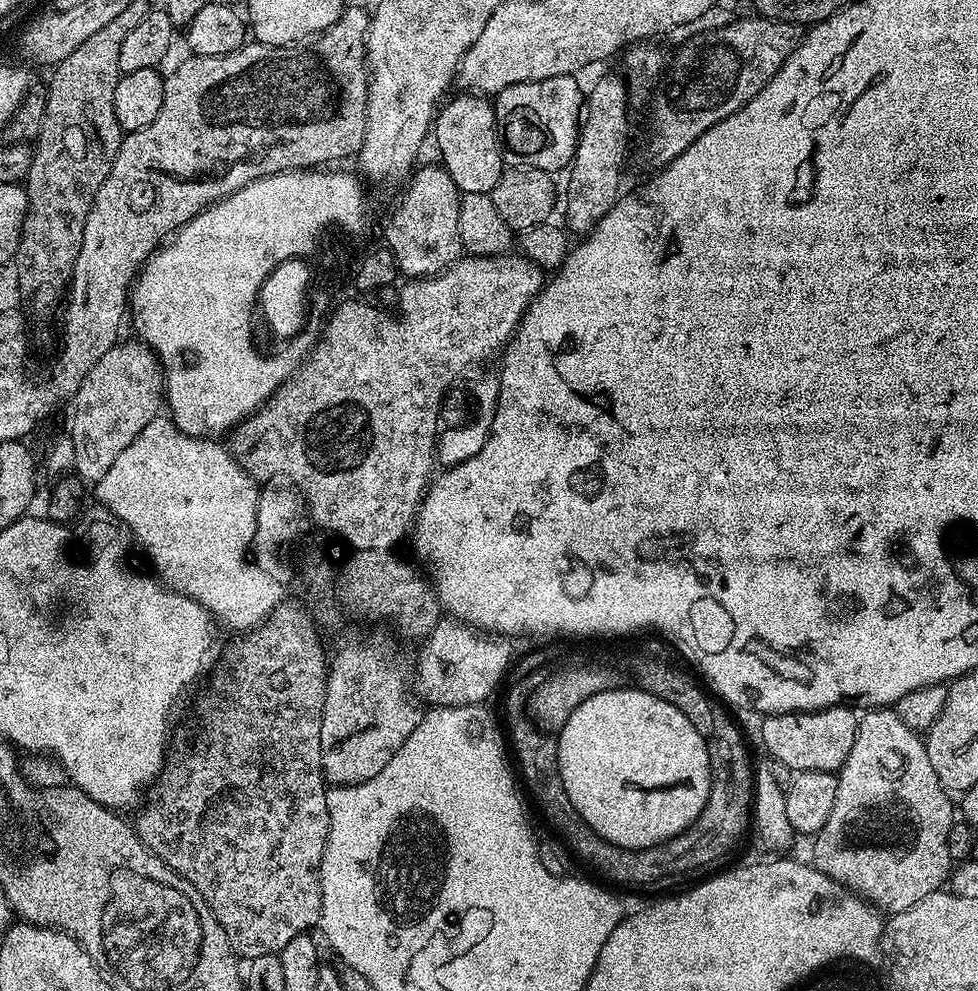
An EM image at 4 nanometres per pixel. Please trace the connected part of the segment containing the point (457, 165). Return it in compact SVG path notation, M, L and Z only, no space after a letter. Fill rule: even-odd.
M483 94L460 95L464 96L456 96L452 101L449 99L436 114L434 140L436 136L436 148L440 151L439 163L448 171L450 178L454 178L454 186L462 194L465 192L470 194L487 192L490 194L494 190L494 186L498 186L498 178L502 178L506 167L506 161L504 161L506 152L502 147L500 132L496 128L496 105Z

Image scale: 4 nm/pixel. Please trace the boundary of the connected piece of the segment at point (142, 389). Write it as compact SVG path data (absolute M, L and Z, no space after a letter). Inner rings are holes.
M117 342L98 363L90 374L82 378L76 395L70 401L72 408L72 432L76 459L75 475L85 482L100 480L111 464L142 434L146 422L161 415L166 400L164 370L156 359L155 352L143 342L124 344ZM161 404L161 408L160 408Z

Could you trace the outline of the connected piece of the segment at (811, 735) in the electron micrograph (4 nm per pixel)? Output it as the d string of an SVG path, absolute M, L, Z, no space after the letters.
M848 706L823 708L817 712L787 712L777 716L764 716L760 724L760 740L773 761L784 762L793 773L806 770L822 770L823 772L839 773L841 766L850 754L850 746L854 746L856 731L860 725L860 716L852 713Z

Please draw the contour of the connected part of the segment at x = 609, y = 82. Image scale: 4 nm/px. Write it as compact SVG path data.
M619 75L604 76L586 96L586 115L580 124L580 138L576 142L576 154L568 170L568 190L566 192L566 216L569 231L577 236L585 235L595 228L598 221L606 216L620 197L620 174L624 155L628 152L628 85Z

